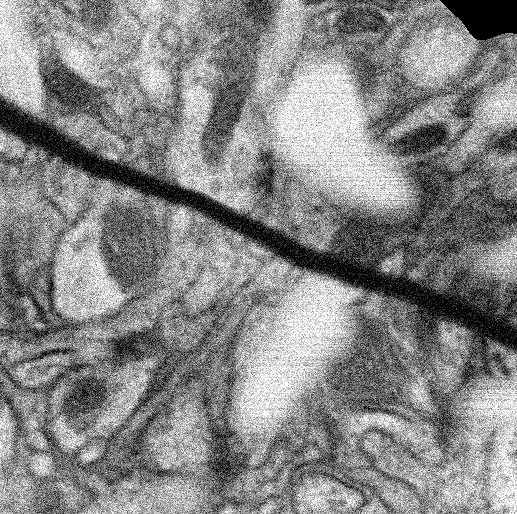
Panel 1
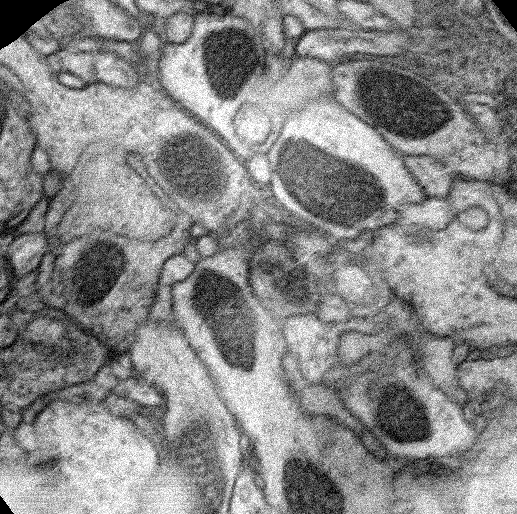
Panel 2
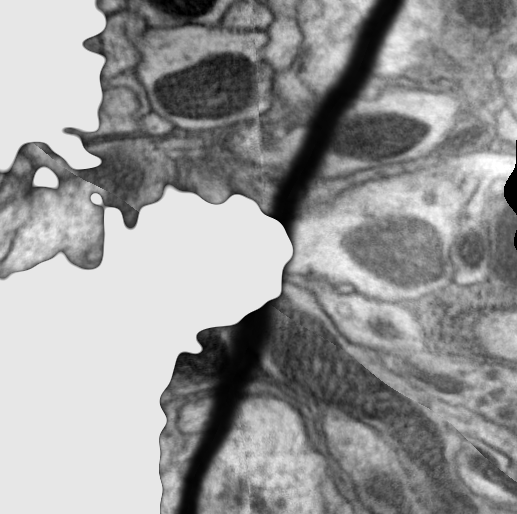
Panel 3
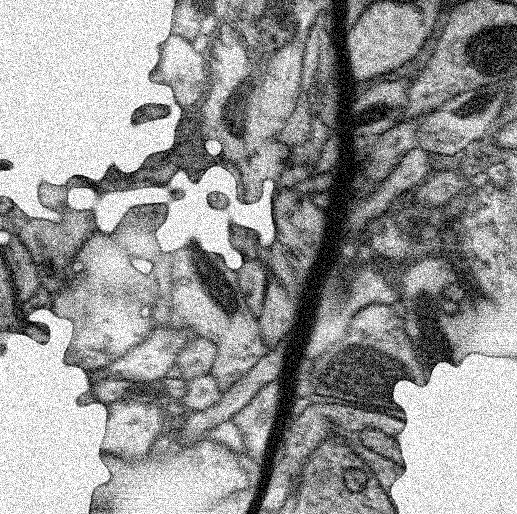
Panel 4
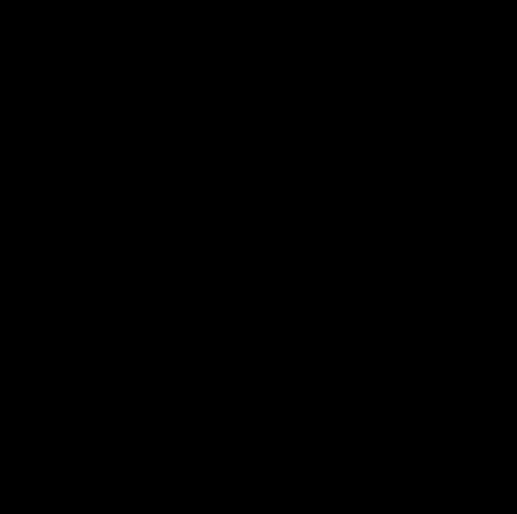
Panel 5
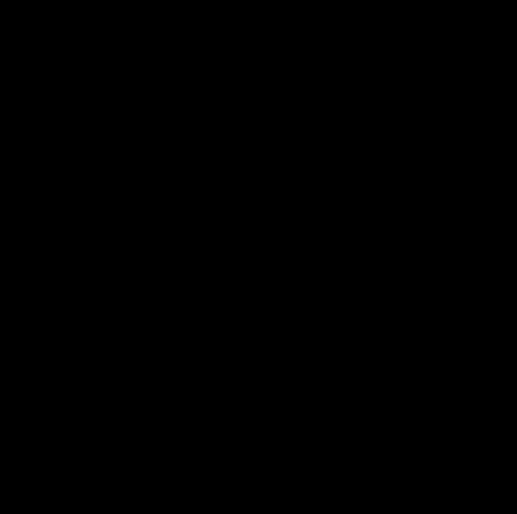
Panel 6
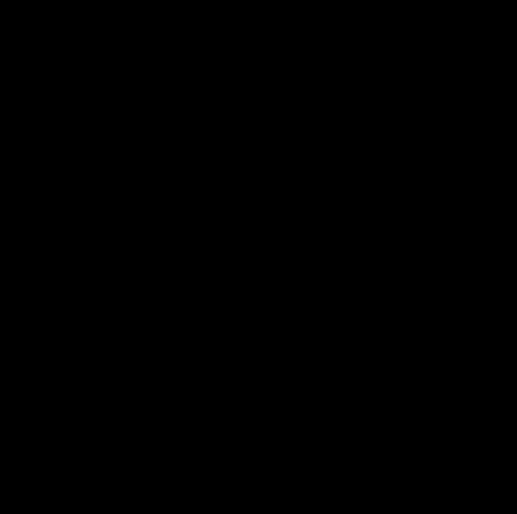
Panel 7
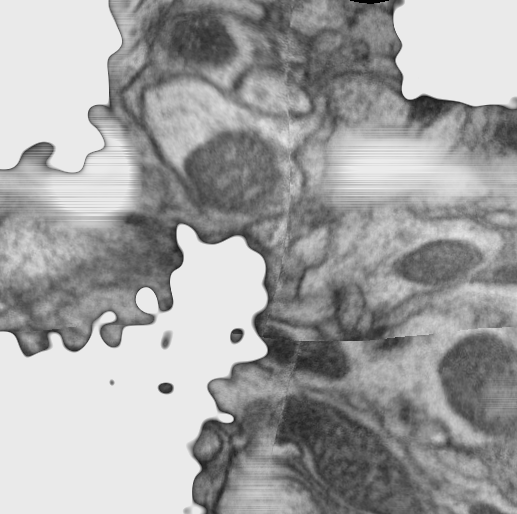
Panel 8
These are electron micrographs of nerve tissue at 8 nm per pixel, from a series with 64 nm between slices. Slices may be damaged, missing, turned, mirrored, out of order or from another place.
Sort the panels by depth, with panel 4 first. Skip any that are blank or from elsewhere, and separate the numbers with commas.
4, 1, 8, 3, 2

